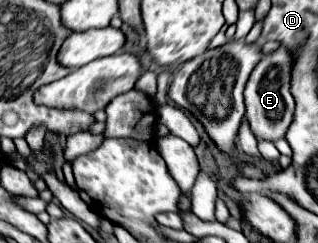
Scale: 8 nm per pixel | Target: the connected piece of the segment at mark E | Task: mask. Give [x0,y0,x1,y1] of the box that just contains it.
[245,46,295,142]

